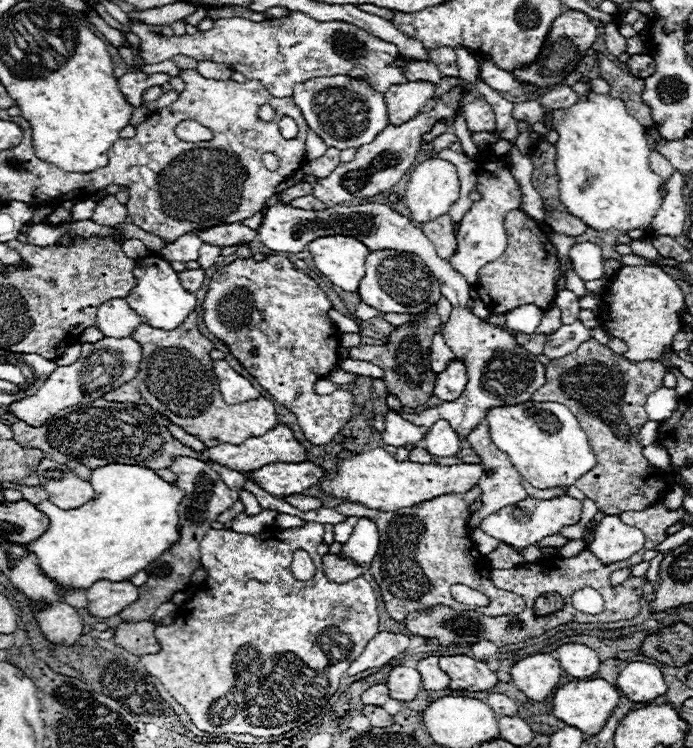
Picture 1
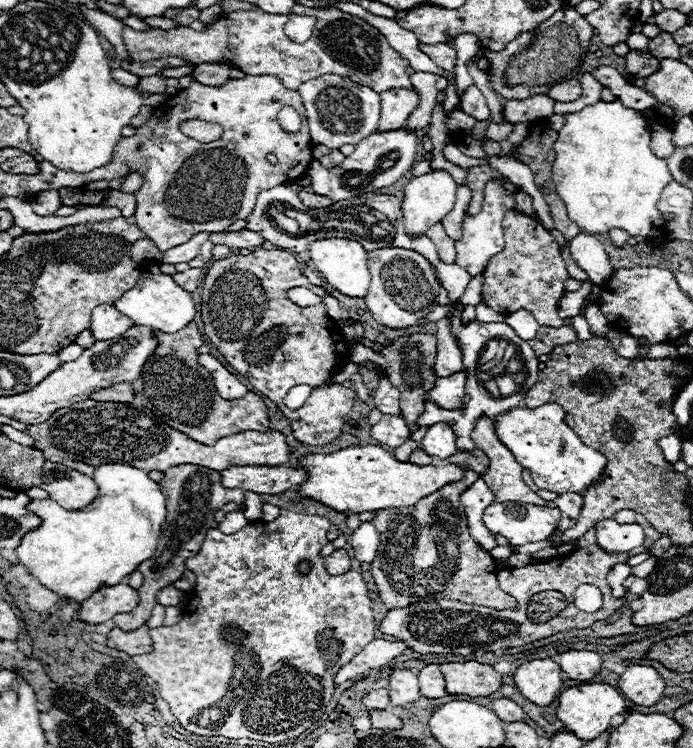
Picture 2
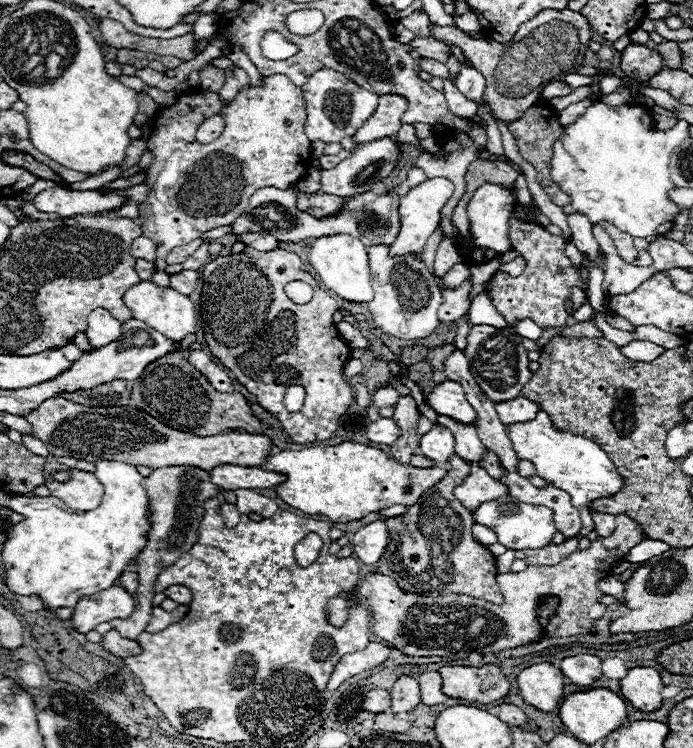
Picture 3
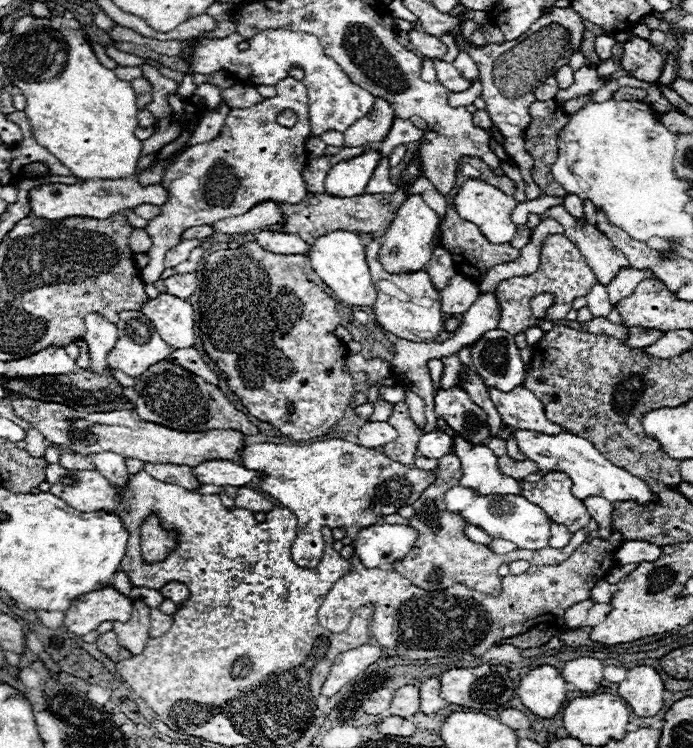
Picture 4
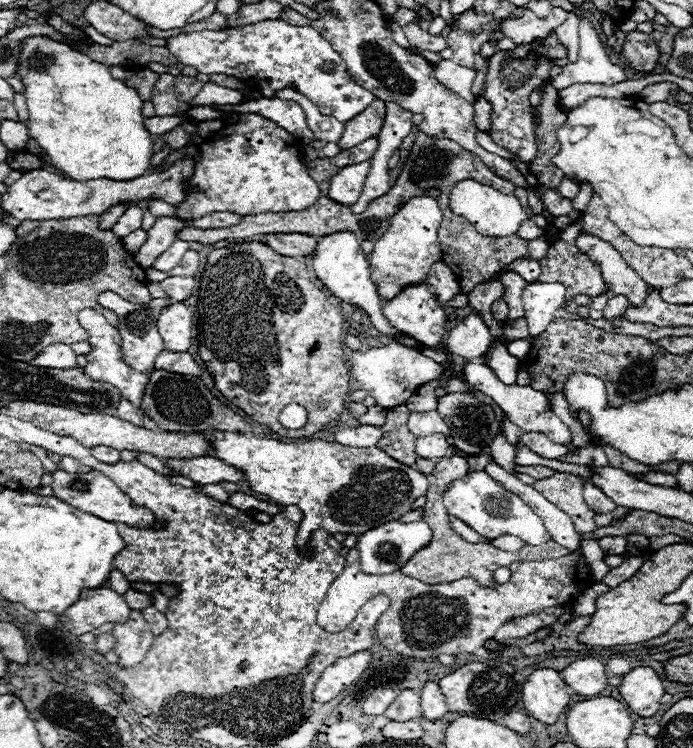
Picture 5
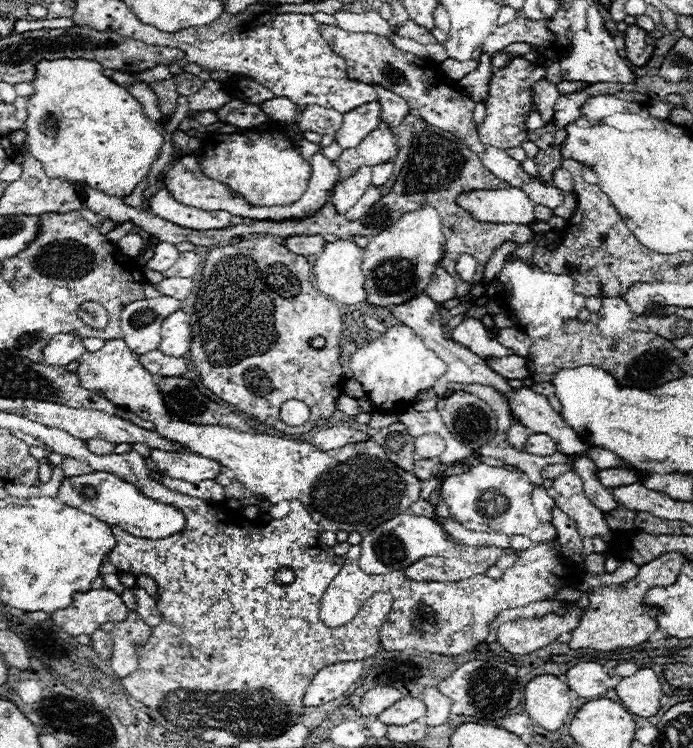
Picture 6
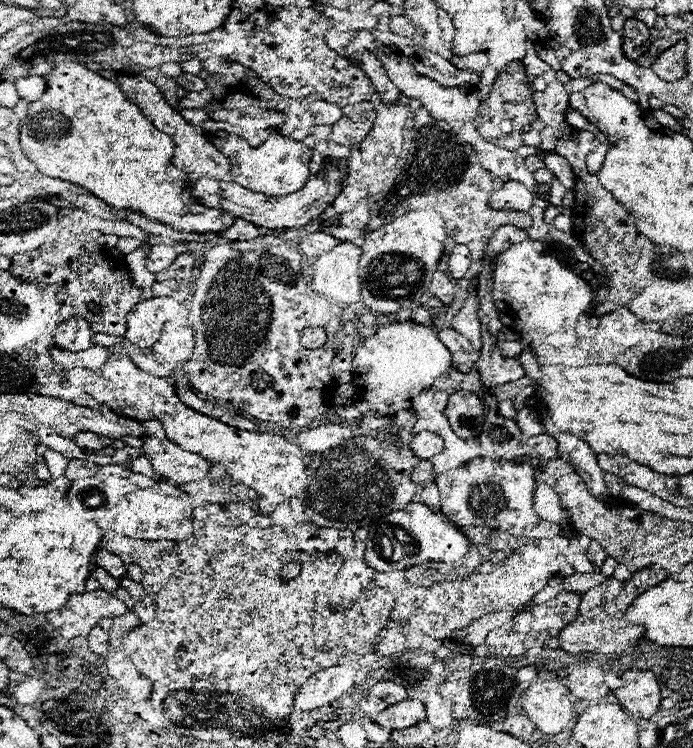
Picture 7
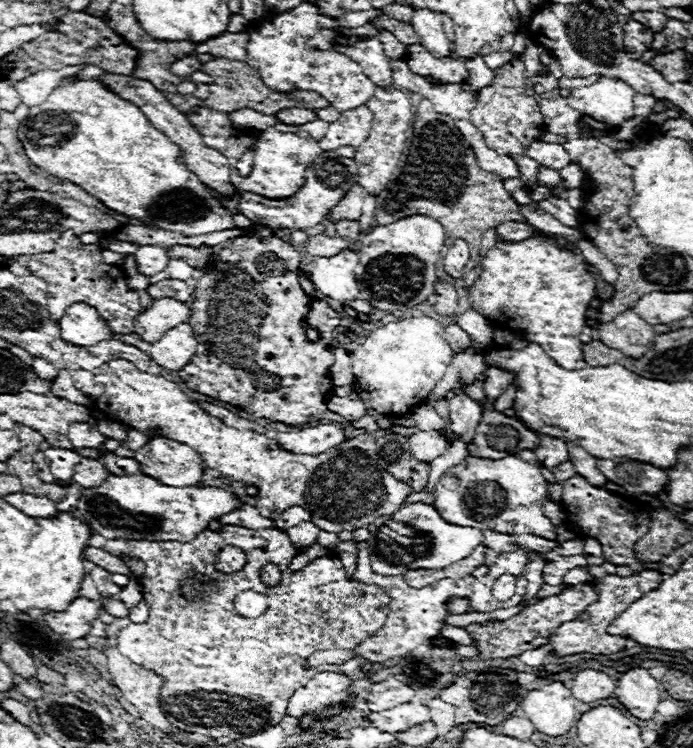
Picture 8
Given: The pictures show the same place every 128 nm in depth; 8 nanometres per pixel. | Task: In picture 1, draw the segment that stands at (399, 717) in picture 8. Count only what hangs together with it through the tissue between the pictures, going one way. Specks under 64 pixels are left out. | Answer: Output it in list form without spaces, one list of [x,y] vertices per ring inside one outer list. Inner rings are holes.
[[[396,666],[392,668],[386,686],[390,690],[390,698],[404,702],[414,700],[420,692],[420,672],[410,666]]]

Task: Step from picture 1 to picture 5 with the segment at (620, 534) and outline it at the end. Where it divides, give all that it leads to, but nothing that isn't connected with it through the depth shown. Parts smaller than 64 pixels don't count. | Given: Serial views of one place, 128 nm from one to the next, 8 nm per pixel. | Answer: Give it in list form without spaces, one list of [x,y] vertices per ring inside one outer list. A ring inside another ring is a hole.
[[[590,482],[584,484],[584,500],[596,514],[608,514],[608,512],[612,512],[616,508],[616,504],[602,490],[592,486]],[[600,538],[598,540],[598,544],[600,544],[600,548],[604,550],[604,552],[608,552],[608,554],[622,554],[622,552],[626,551],[627,540],[624,538]]]

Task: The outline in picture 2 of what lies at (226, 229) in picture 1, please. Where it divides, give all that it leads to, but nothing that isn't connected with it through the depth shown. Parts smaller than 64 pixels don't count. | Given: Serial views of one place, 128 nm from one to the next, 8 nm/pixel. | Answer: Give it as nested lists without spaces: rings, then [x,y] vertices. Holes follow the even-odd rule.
[[[238,230],[238,232],[214,232],[210,234],[210,242],[224,244],[228,248],[258,248],[264,244],[264,238],[252,230]]]

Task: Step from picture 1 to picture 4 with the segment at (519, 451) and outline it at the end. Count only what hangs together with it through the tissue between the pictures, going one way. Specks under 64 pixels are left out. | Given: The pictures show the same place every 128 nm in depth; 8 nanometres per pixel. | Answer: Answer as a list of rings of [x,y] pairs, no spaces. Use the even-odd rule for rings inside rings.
[[[516,430],[514,432],[518,450],[532,462],[536,462],[538,470],[542,472],[564,472],[572,480],[572,494],[578,500],[586,500],[588,496],[600,496],[610,502],[624,502],[624,500],[636,500],[638,504],[654,502],[654,494],[650,488],[644,484],[644,480],[636,478],[634,474],[626,472],[624,468],[614,466],[608,462],[590,440],[580,438],[570,432],[560,432],[556,436],[544,434],[544,432],[534,432],[534,430]]]

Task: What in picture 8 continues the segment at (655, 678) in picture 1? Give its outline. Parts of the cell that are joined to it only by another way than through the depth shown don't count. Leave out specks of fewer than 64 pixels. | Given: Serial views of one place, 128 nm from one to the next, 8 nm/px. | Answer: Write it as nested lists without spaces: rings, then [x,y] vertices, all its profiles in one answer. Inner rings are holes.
[[[632,668],[620,676],[614,696],[632,716],[650,720],[660,702],[660,686],[646,668]]]

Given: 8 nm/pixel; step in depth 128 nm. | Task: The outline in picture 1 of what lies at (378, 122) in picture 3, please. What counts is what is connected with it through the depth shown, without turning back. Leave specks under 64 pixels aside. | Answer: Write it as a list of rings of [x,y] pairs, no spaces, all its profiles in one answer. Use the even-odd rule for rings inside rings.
[[[424,80],[392,86],[384,94],[390,124],[400,126],[406,120],[410,120],[412,116],[416,116],[426,104],[430,104],[430,100],[434,98],[434,92],[436,92],[436,86],[428,84]]]

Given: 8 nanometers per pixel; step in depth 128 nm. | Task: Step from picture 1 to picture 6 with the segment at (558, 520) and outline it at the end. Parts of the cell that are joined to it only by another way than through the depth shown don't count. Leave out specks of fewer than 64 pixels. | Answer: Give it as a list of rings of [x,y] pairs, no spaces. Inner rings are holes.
[[[478,464],[464,474],[448,476],[442,482],[442,500],[450,508],[456,522],[474,532],[498,532],[498,534],[522,534],[532,542],[556,540],[556,530],[552,524],[536,518],[534,506],[530,502],[532,484],[524,472],[510,472],[506,468],[494,468],[488,464]]]

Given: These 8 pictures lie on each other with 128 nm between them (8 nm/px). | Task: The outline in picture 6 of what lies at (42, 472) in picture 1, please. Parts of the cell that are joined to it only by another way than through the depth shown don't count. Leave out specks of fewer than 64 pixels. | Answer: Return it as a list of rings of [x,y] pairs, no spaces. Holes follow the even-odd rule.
[[[92,472],[92,474],[82,474],[82,476],[72,476],[64,478],[58,490],[58,500],[78,508],[86,514],[96,516],[98,520],[110,524],[110,526],[120,526],[122,530],[130,532],[132,536],[142,536],[142,538],[166,538],[176,532],[182,532],[186,520],[184,514],[172,506],[158,504],[146,496],[142,496],[132,484],[118,480],[110,472]]]

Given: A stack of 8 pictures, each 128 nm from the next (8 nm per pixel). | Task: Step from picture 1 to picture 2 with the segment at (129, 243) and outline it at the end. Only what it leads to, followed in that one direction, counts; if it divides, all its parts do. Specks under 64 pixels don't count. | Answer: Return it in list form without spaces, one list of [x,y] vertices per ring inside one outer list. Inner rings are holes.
[[[136,240],[130,246],[130,258],[140,264],[144,260],[160,260],[162,252],[156,248],[156,244],[152,240]]]

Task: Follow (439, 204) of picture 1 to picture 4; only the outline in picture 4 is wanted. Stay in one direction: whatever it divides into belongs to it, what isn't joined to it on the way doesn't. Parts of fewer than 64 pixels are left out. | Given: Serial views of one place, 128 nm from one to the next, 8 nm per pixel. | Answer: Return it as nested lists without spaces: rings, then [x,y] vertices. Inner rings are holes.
[[[420,194],[408,196],[394,214],[394,220],[384,234],[384,242],[380,248],[380,262],[388,272],[416,272],[422,270],[432,254],[432,238],[438,228],[438,214],[428,208]]]

